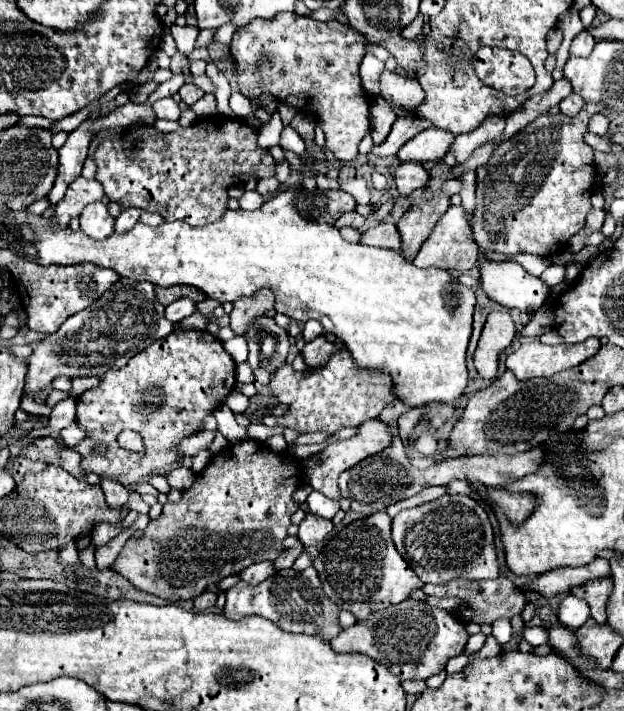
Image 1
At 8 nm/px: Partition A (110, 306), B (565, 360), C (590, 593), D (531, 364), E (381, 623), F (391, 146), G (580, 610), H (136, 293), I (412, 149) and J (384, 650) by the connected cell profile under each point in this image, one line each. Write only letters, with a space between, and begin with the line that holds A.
A H
B D
C
E J
F
G
I

